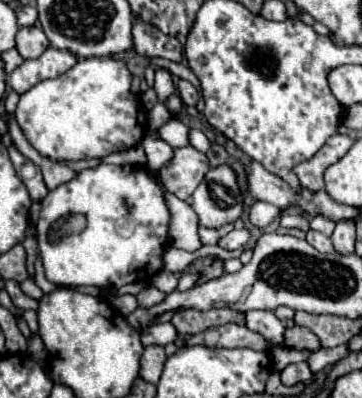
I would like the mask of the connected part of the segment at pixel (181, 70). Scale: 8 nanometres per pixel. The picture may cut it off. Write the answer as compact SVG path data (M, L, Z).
M161 57L153 58L151 60L151 65L152 66L155 65L157 67L167 69L171 74L181 79L188 80L197 88L197 90L200 93L201 91L200 81L197 79L196 75L186 65L183 65L182 63L175 63Z

